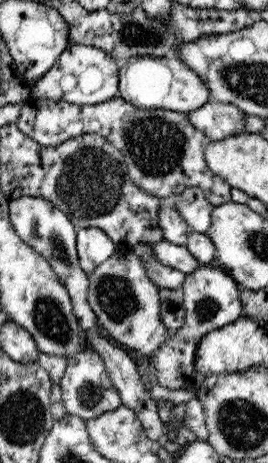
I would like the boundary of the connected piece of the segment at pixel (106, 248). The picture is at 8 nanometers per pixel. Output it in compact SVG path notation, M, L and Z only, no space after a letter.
M97 228L76 229L76 253L82 271L89 275L98 264L108 260L117 248L108 235Z

